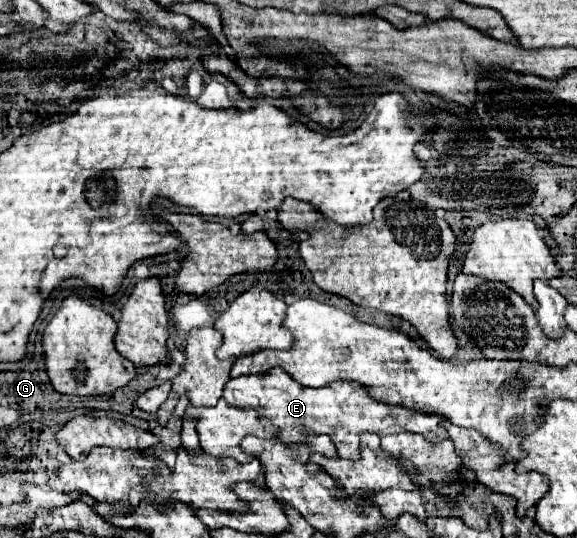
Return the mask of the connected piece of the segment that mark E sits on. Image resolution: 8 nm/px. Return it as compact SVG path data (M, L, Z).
M281 367L271 369L263 375L241 375L237 379L231 379L225 385L223 399L237 407L237 409L255 409L259 417L269 419L277 433L273 439L279 439L283 443L297 443L301 441L305 431L313 433L325 433L335 443L337 455L345 459L357 459L359 457L359 433L371 431L377 435L389 435L399 431L413 431L425 435L429 441L437 441L447 437L443 423L443 417L439 415L423 415L419 411L409 411L403 407L391 407L385 403L379 403L367 395L363 387L355 387L351 381L333 381L321 389L303 387L297 381L293 381Z

